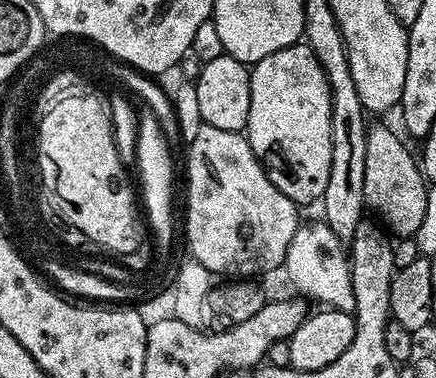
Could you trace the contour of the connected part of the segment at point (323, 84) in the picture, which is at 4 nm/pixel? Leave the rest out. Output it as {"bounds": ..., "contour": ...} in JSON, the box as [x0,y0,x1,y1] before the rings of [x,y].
{"bounds":[246,44,332,204],"contour":[[[297,44],[295,46],[287,46],[278,52],[270,52],[270,56],[266,56],[266,60],[258,60],[250,70],[250,117],[248,117],[248,125],[246,127],[246,137],[250,148],[256,157],[264,163],[269,178],[272,179],[277,188],[283,194],[290,196],[290,200],[294,200],[297,204],[304,202],[312,202],[323,199],[326,192],[326,180],[330,180],[330,112],[332,111],[332,93],[328,87],[328,77],[322,68],[322,64],[318,62],[318,58],[307,44]]]}

